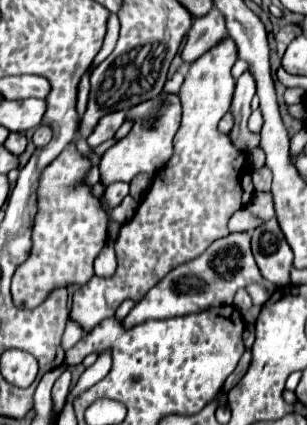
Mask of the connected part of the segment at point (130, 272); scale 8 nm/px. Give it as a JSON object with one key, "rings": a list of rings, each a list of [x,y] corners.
{"rings":[[[231,38],[221,40],[211,50],[207,50],[201,58],[189,64],[189,70],[185,74],[185,82],[179,90],[179,98],[183,104],[183,120],[173,140],[173,156],[171,160],[155,174],[153,184],[145,198],[141,200],[135,216],[125,222],[119,230],[119,236],[115,240],[115,254],[117,254],[117,272],[113,278],[97,278],[93,276],[87,284],[83,284],[79,290],[73,292],[71,312],[69,318],[77,322],[85,332],[91,332],[101,320],[115,314],[119,304],[125,298],[141,300],[143,294],[153,288],[167,272],[171,272],[175,266],[185,264],[193,258],[197,258],[201,252],[207,250],[207,246],[229,234],[227,220],[229,216],[245,206],[253,194],[253,182],[251,182],[251,166],[247,162],[245,152],[239,152],[233,148],[229,138],[217,130],[219,120],[227,114],[235,90],[235,80],[231,76],[231,68],[237,60],[237,46]]]}

